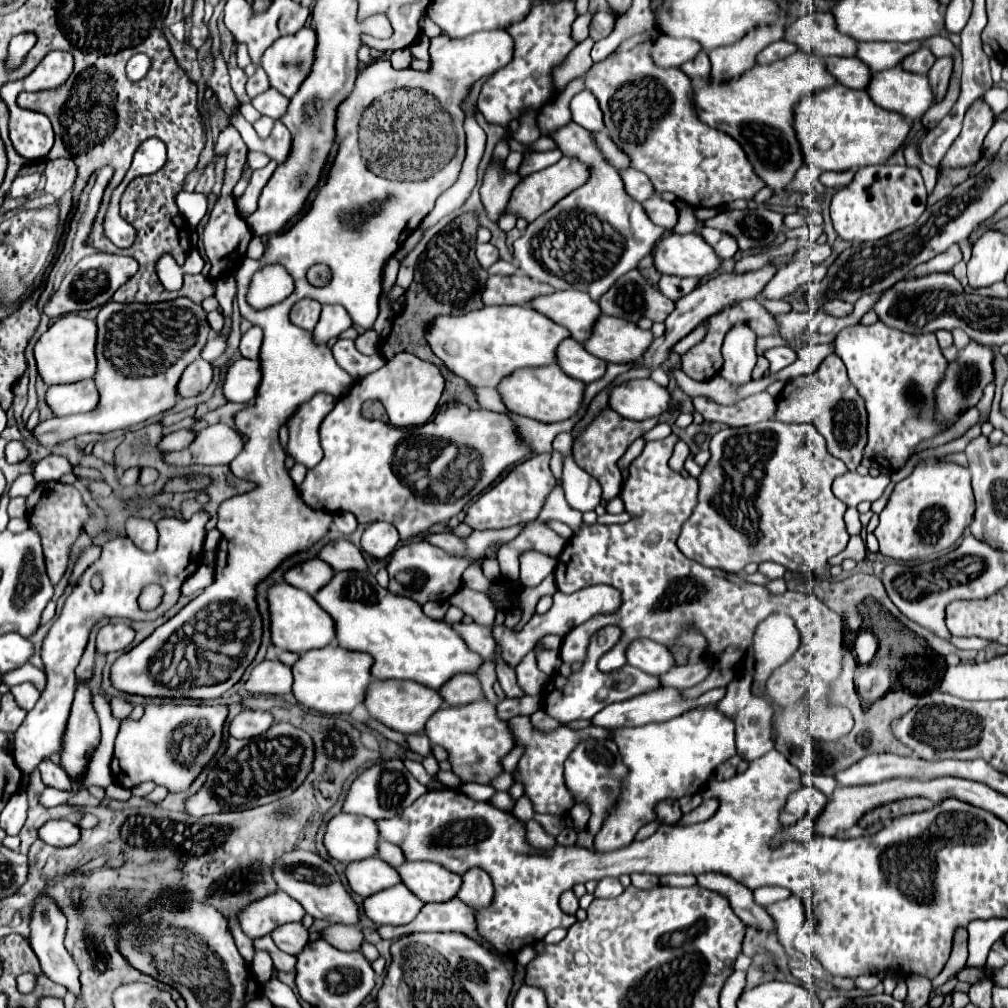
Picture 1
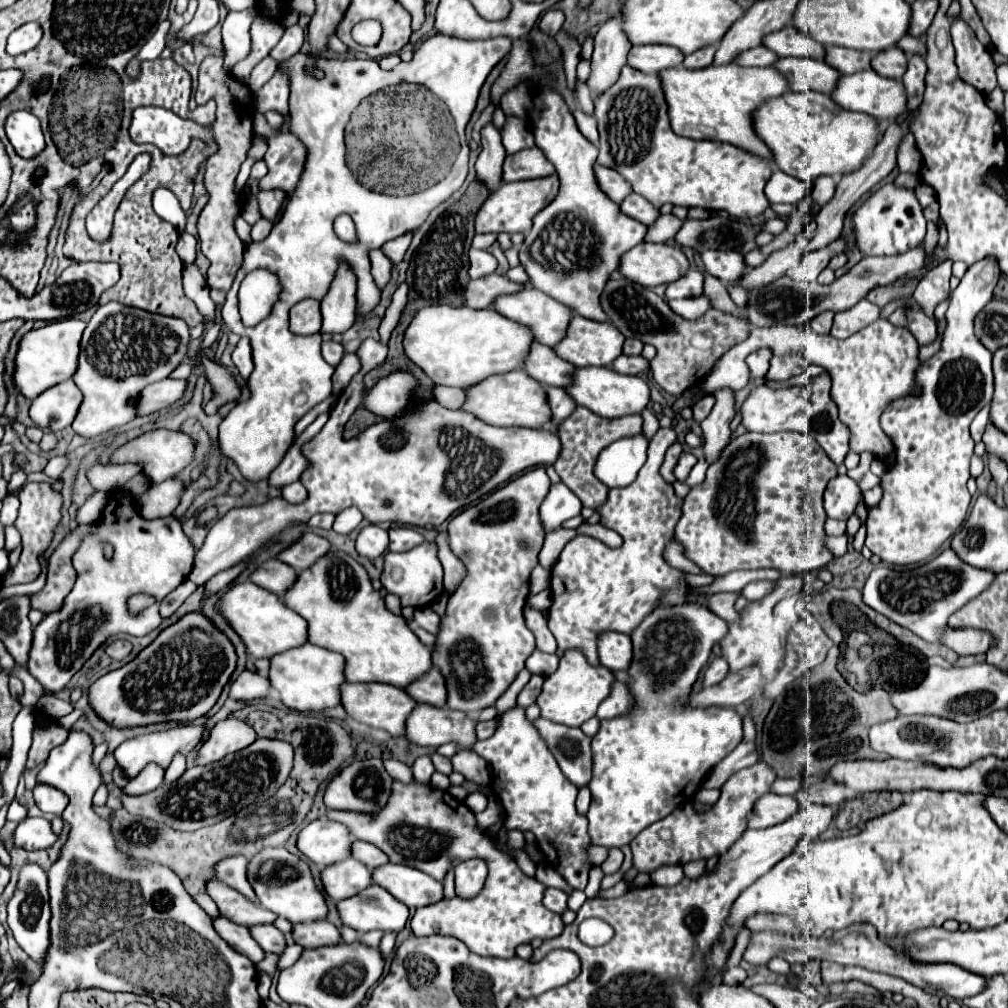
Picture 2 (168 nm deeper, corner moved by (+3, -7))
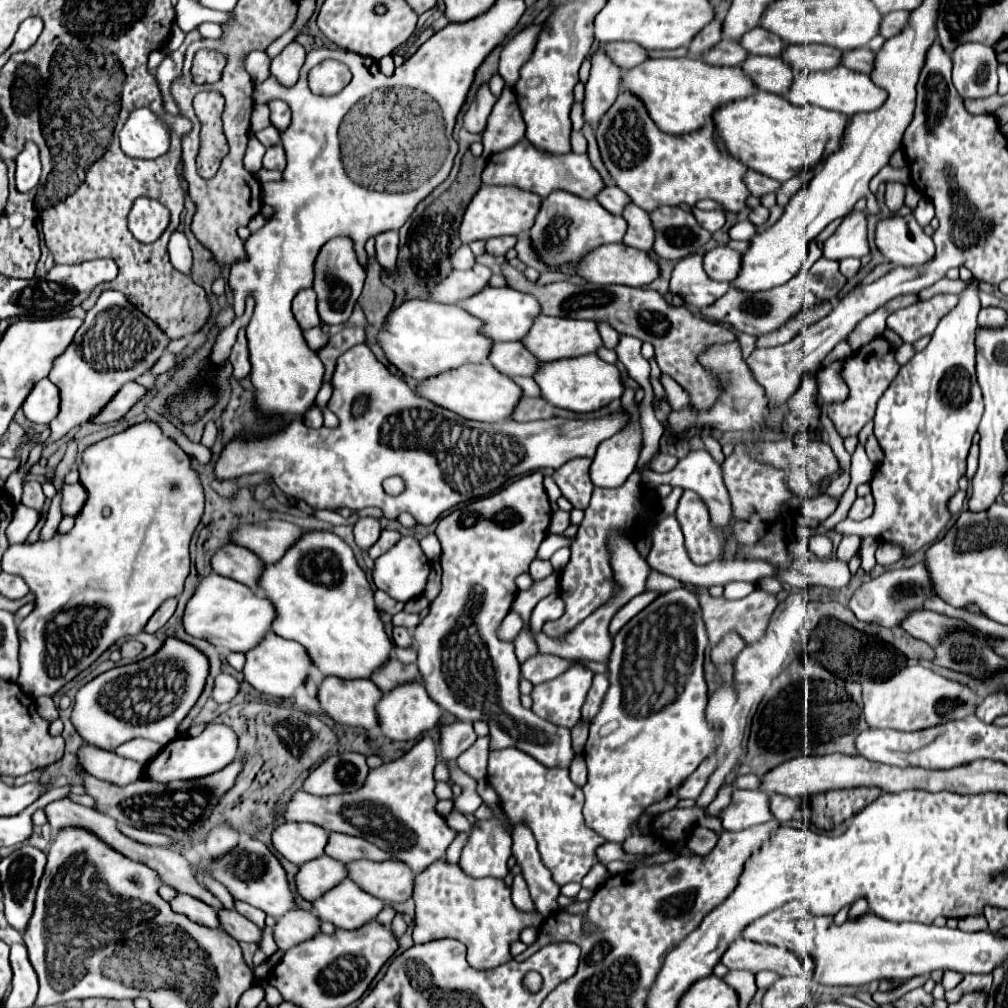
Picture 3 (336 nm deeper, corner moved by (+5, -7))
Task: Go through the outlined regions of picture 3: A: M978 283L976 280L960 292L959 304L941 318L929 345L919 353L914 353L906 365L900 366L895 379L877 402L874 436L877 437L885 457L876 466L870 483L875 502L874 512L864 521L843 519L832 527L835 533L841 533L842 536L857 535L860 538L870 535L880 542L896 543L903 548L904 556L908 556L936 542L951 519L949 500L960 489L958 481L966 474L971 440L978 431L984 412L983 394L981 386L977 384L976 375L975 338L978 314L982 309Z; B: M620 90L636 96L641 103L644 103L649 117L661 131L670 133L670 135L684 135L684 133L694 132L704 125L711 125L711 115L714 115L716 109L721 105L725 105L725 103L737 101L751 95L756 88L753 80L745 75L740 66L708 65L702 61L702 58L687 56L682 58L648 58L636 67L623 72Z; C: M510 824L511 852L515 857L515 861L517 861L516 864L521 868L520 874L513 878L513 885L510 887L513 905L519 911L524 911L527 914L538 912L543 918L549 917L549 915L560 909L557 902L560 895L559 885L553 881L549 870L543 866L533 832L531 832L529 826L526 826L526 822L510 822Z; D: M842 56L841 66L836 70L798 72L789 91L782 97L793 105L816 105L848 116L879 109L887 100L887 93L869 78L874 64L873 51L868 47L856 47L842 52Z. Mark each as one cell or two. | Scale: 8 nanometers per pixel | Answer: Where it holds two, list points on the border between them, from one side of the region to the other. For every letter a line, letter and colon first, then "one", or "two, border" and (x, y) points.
A: one
B: one
C: two, border (519, 874), (525, 881), (530, 899), (536, 911)
D: two, border (841, 66), (844, 65), (848, 69), (868, 74)

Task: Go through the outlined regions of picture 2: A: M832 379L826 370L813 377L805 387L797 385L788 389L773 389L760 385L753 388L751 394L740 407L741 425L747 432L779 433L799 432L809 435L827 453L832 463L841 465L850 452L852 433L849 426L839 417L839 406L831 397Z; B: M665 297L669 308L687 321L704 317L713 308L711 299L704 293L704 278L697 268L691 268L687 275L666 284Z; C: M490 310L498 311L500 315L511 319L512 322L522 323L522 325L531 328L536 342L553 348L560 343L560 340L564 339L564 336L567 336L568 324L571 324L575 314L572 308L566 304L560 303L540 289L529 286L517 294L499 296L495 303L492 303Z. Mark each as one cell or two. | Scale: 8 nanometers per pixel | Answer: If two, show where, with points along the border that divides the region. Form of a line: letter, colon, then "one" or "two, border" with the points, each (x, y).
A: one
B: two, border (703, 293), (696, 296), (668, 300)
C: one

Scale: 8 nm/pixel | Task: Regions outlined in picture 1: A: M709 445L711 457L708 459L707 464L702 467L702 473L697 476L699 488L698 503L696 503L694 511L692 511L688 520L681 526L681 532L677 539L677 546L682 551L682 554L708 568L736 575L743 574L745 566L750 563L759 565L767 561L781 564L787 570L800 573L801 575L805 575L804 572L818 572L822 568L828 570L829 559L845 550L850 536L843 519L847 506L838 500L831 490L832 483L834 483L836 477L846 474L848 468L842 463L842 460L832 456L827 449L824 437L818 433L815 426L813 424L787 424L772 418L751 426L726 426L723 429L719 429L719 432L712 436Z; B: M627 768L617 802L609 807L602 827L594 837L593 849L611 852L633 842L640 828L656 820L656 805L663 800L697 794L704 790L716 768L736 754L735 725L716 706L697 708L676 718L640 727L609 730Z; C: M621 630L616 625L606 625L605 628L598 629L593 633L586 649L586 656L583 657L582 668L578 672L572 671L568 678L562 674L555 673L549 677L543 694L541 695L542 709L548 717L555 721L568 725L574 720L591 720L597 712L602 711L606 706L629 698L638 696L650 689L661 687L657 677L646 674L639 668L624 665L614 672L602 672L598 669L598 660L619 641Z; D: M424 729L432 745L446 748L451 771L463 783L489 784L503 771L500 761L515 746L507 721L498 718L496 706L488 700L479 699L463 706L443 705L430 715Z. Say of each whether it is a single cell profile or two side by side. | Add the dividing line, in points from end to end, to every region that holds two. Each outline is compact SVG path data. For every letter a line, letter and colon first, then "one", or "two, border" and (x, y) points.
A: one
B: one
C: one
D: one

